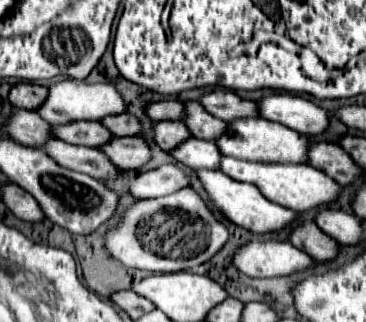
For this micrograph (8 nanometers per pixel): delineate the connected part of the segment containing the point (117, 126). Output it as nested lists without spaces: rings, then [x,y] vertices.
[[[122,113],[122,115],[108,115],[100,121],[112,135],[116,137],[128,137],[128,135],[138,135],[140,133],[140,123],[136,117]]]

